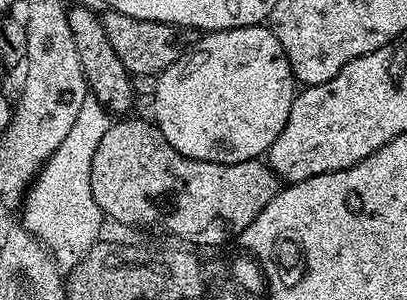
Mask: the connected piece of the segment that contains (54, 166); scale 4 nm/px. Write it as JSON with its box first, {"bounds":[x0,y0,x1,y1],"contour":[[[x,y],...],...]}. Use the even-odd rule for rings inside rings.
{"bounds":[23,96,110,272],"contour":[[[86,96],[83,108],[75,115],[75,124],[71,124],[71,132],[42,164],[23,198],[25,229],[46,246],[62,272],[73,270],[102,237],[103,215],[99,204],[95,204],[95,196],[91,196],[91,160],[95,160],[95,148],[99,148],[99,140],[103,140],[110,121],[109,110],[97,98]]]}

